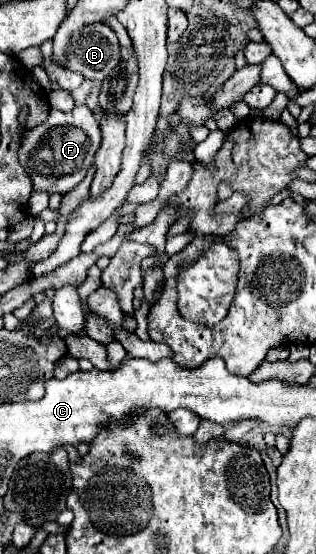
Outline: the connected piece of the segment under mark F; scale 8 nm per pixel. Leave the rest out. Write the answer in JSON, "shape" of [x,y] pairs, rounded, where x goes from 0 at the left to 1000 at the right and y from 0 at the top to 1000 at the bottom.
{"shape":[[[237,191],[225,202],[193,202],[161,195],[149,217],[98,235],[66,235],[60,296],[98,314],[104,347],[149,350],[212,350],[231,343],[275,314],[288,289],[313,267],[320,235],[301,206],[275,191]]]}

